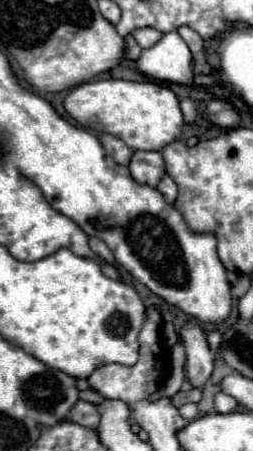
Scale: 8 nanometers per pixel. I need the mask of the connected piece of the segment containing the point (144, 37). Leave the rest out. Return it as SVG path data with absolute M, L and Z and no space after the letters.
M139 28L135 30L135 40L141 48L151 48L153 44L157 44L161 40L161 32L155 28Z

